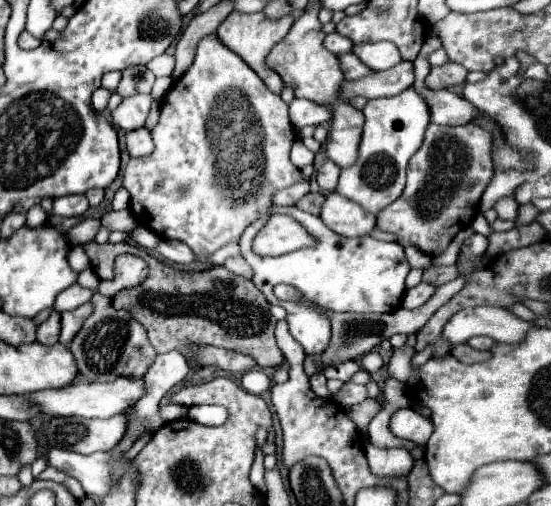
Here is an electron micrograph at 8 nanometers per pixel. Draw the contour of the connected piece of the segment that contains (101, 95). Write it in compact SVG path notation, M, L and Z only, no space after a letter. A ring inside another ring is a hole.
M98 88L96 92L94 92L94 96L92 96L92 106L94 106L94 110L96 112L102 112L104 108L106 108L106 104L108 104L108 98L112 96L112 92L110 90L104 90L104 88Z

